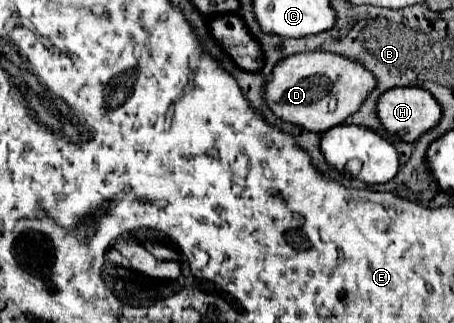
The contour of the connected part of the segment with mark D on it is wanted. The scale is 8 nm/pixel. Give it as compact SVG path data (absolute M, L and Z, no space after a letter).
M311 51L291 55L277 63L273 81L265 85L265 99L277 117L301 125L307 131L323 133L353 115L373 89L375 77L359 61L325 51Z

